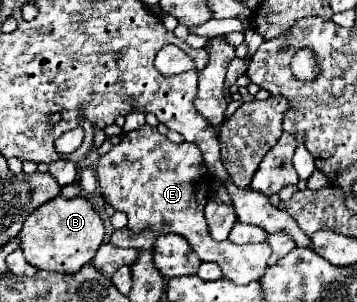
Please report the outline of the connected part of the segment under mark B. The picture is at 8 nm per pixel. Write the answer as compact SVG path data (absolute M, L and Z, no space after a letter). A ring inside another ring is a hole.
M54 198L34 210L22 230L20 230L20 244L24 258L36 266L38 270L62 272L62 274L76 274L84 264L92 262L96 250L104 240L104 224L92 204L82 198Z

